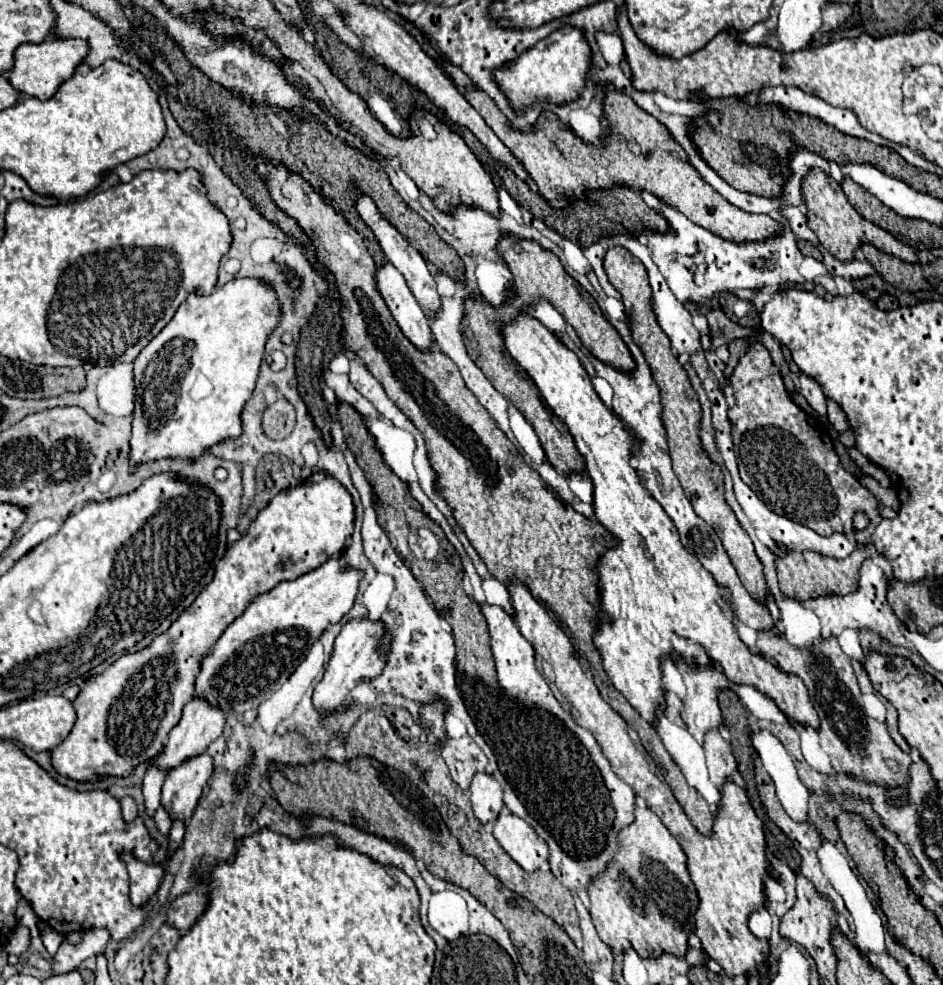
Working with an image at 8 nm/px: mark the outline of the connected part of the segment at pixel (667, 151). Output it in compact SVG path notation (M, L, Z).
M606 87L604 111L610 119L610 135L604 139L602 147L594 147L582 141L576 133L566 131L552 112L543 112L536 123L535 132L512 129L506 117L500 113L496 103L480 89L466 93L460 89L470 105L486 119L500 141L524 163L530 177L536 181L542 197L556 209L568 207L572 201L580 199L584 191L608 189L608 187L632 187L636 191L648 191L660 197L666 205L684 213L692 223L712 231L714 235L734 241L766 241L782 235L784 227L768 215L746 213L732 203L728 203L716 189L712 189L700 173L688 163L684 149L672 139L670 131L656 121L652 115L642 111L630 97L616 93Z

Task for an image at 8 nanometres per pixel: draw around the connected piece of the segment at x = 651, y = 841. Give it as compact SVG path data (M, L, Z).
M638 805L634 815L636 821L620 833L620 849L612 865L588 887L592 921L598 929L600 939L612 951L634 949L644 959L656 959L662 953L684 957L688 951L688 937L694 933L694 915L700 903L694 883L688 875L686 855L656 813L652 813L648 807Z

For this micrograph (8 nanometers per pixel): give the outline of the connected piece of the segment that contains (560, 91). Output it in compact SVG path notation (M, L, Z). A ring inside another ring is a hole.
M560 27L552 35L540 39L534 47L492 71L496 85L506 95L508 103L518 115L524 115L526 107L534 101L548 101L556 105L566 105L576 101L584 89L586 73L592 67L592 49L578 27Z

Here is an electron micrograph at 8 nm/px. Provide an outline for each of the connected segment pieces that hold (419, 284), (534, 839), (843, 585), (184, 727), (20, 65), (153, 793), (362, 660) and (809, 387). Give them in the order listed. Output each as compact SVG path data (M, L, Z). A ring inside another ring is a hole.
M358 191L358 199L356 199L356 205L358 205L358 213L360 213L360 217L364 219L364 223L374 231L374 235L376 235L376 239L378 239L378 243L380 243L380 247L382 247L382 251L386 253L386 257L388 257L388 261L402 273L402 277L406 279L406 283L408 283L408 287L410 287L410 291L412 291L412 295L416 297L416 301L418 301L418 305L422 307L422 311L426 313L426 315L434 315L434 313L438 313L440 311L440 307L442 307L442 303L440 303L440 295L438 295L438 291L436 291L436 281L434 281L434 275L428 271L428 265L426 265L426 261L424 261L424 257L396 231L396 227L392 227L382 215L380 215L380 211L378 211L378 207L374 205L374 201L368 197L368 195L364 195L364 193L360 193Z
M508 807L502 809L494 823L494 837L502 849L528 873L540 869L548 861L548 845L526 821L512 815Z
M858 545L858 549L842 561L818 555L818 553L796 553L796 551L786 551L776 559L776 569L778 569L778 581L780 589L786 597L796 599L796 601L808 601L812 597L820 595L848 595L854 593L858 587L858 573L860 565L868 557L876 557L876 549L872 545Z
M194 697L194 699L184 707L184 715L182 715L180 723L170 731L168 743L166 743L166 747L164 747L164 753L156 757L156 763L158 763L160 767L172 769L172 767L178 767L180 763L184 763L188 757L194 757L194 755L204 753L204 751L208 749L208 745L222 735L224 725L226 725L226 711L220 711L218 707L212 707L212 703L208 703L206 699Z
M50 39L50 41L42 41L42 43L24 43L16 49L16 61L14 61L14 69L10 71L10 83L14 85L14 89L18 89L20 93L28 95L28 97L38 97L38 99L50 99L58 87L68 81L76 67L84 61L84 57L88 55L90 47L84 39Z
M150 765L150 769L144 775L144 801L146 801L146 811L148 815L154 815L154 811L160 807L160 789L164 779L168 777L170 771L160 771L160 767Z
M368 617L346 621L342 625L340 635L334 639L334 649L332 649L330 661L326 665L324 677L314 687L312 703L314 703L316 711L328 715L332 711L344 711L346 707L350 707L352 705L350 691L358 683L370 681L382 673L382 669L386 665L386 655L388 655L388 643L390 643L390 635L388 635L382 621L372 621ZM380 645L384 645L386 649L382 651Z
M800 375L800 393L806 397L806 401L810 403L810 407L818 415L826 415L826 395L824 395L822 387L812 377Z

